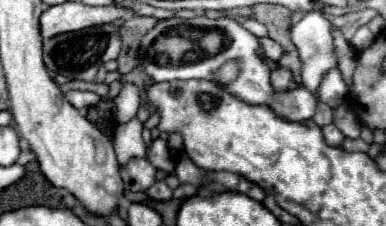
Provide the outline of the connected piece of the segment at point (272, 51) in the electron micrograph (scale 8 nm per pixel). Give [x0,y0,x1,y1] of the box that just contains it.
[258,37,283,61]

